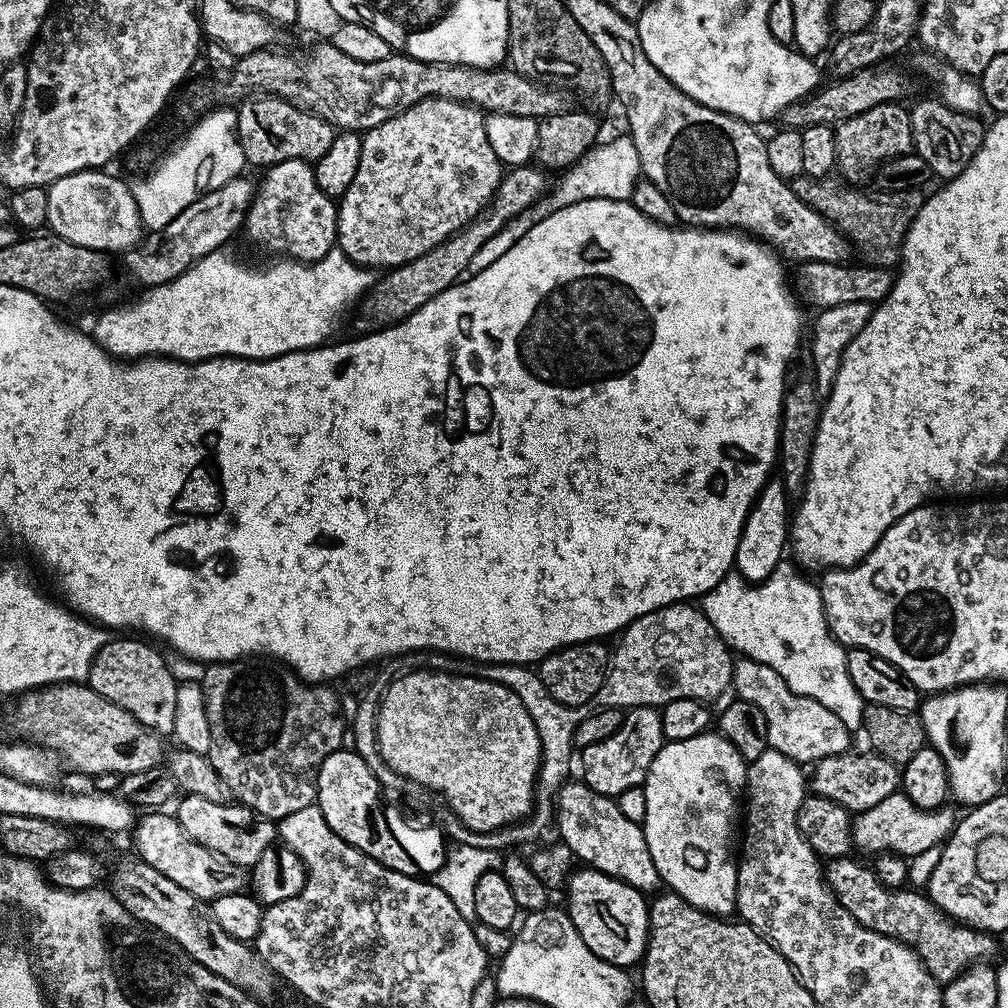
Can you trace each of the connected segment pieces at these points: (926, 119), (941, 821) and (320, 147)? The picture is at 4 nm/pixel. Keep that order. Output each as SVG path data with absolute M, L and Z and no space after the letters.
M939 98L920 100L916 105L911 105L910 111L912 114L913 149L922 158L926 158L926 166L930 166L933 177L939 178L941 176L939 179L947 182L958 174L962 174L962 170L966 170L966 166L974 158L974 154L978 154L978 150L982 146L986 131L985 121L980 121L981 117L971 112L955 112L949 104L945 104Z
M902 790L890 794L878 802L878 806L870 806L870 810L855 813L852 822L852 843L864 852L879 854L881 852L897 852L899 856L911 858L922 854L922 850L943 845L951 836L958 823L958 816L951 812L951 807L919 808L910 802L910 798Z
M253 94L235 109L236 136L244 151L245 161L251 164L271 166L287 160L306 160L314 162L330 150L337 129L327 124L320 116L312 112L298 110L290 102L277 96Z

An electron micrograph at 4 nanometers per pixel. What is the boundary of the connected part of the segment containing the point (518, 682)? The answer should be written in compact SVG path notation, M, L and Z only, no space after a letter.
M476 664L475 675L490 682L500 683L522 700L526 706L534 726L537 727L538 738L541 739L541 767L538 769L537 787L559 789L569 779L568 767L574 764L574 730L578 728L578 722L586 718L589 713L587 707L567 708L559 704L544 688L539 675L531 667L522 664Z

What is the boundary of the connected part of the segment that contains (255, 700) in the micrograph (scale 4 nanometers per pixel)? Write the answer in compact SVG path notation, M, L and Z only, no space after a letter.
M245 658L243 660L221 660L218 664L208 664L204 669L204 679L202 681L204 697L206 698L206 718L210 718L210 750L206 753L208 761L218 770L222 777L222 782L230 786L233 797L244 807L252 812L257 812L259 816L279 822L285 820L294 810L302 810L306 806L314 803L316 798L316 783L322 762L330 754L341 751L343 730L346 727L343 714L340 712L340 697L337 690L332 686L325 686L323 683L312 683L301 680L287 664L271 658Z

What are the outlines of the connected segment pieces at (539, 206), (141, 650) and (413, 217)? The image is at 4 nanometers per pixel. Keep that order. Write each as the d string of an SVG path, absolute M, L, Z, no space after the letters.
M621 134L617 140L612 140L609 144L604 143L597 143L591 152L588 152L581 160L576 161L568 168L561 175L564 177L557 184L555 181L547 195L537 200L527 212L523 212L522 215L511 220L501 232L494 234L494 238L490 238L490 242L482 242L478 254L474 254L474 258L470 258L468 272L481 272L486 270L486 266L498 262L498 258L502 258L506 254L506 250L510 250L510 246L514 246L514 242L518 242L518 238L522 238L526 234L526 230L530 230L534 224L542 218L546 218L551 212L557 212L559 208L594 198L628 200L637 181L642 176L638 150L634 146L632 137L627 134Z
M109 638L98 650L88 671L87 685L102 698L110 698L122 710L134 714L142 726L156 732L161 738L172 736L174 730L174 698L177 680L168 669L169 661L160 657L159 647L151 648L144 638L116 640Z
M435 96L363 133L358 174L354 174L350 190L339 197L336 214L336 243L346 258L369 270L397 268L422 258L426 250L434 250L483 212L505 173L494 150L490 150L484 117L485 113L470 104Z

